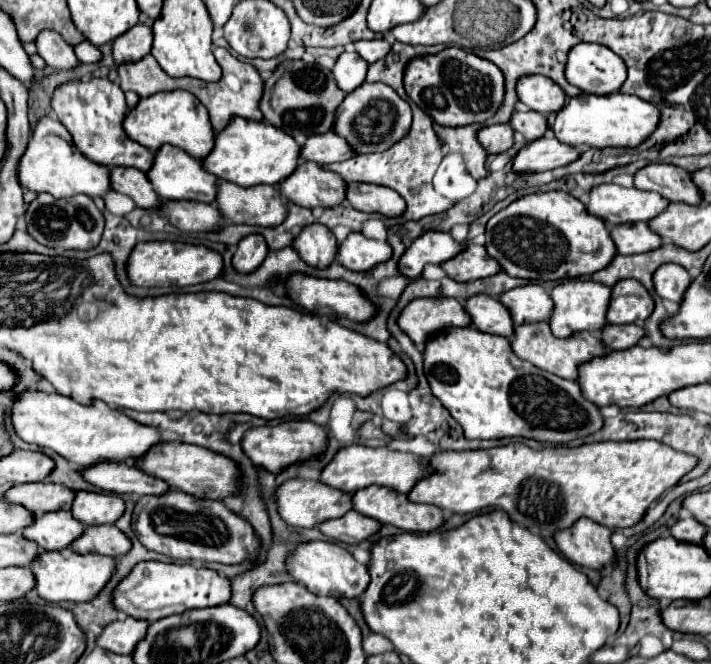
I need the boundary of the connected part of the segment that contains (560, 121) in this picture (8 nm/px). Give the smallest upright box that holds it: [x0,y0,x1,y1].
[548,92,658,148]

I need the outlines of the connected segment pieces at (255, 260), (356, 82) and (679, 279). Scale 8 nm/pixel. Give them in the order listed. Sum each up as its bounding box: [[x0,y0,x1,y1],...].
[[232,234,268,272],[332,48,368,92],[652,264,692,302]]

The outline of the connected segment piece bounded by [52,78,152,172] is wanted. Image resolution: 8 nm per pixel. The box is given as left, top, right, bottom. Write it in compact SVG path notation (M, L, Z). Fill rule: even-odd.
M90 78L86 82L72 80L60 84L52 94L52 112L66 126L66 130L72 134L72 140L76 142L76 148L88 160L102 166L134 166L142 172L150 168L150 150L140 146L138 142L132 142L132 138L124 134L122 120L128 112L128 106L120 86L110 82L108 78Z

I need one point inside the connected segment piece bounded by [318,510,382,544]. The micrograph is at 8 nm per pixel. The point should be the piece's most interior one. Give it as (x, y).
(353, 527)

